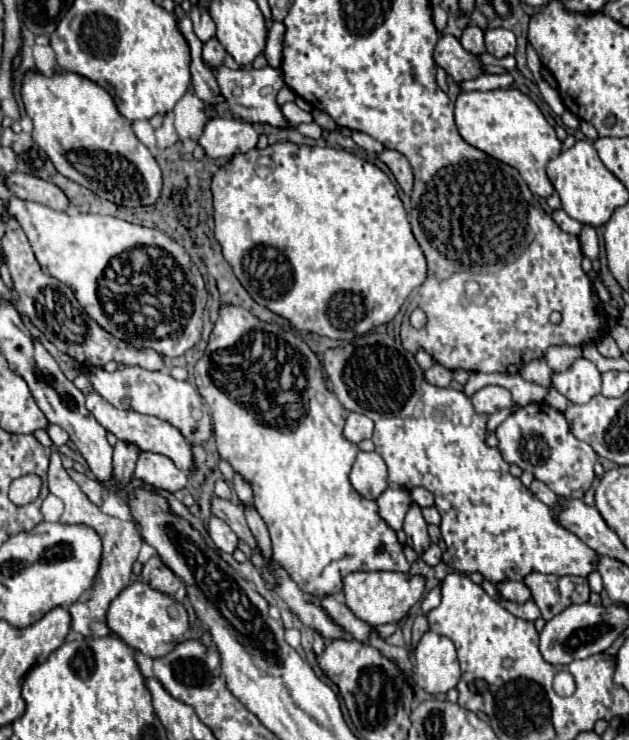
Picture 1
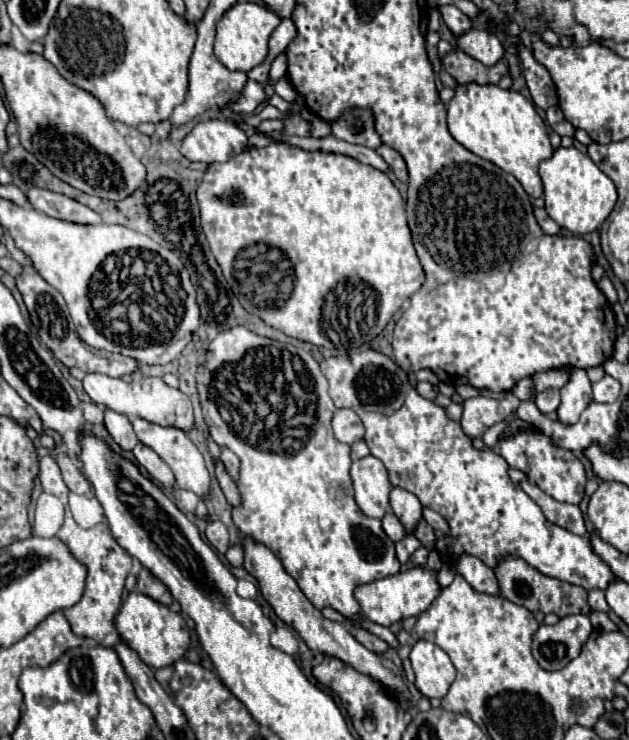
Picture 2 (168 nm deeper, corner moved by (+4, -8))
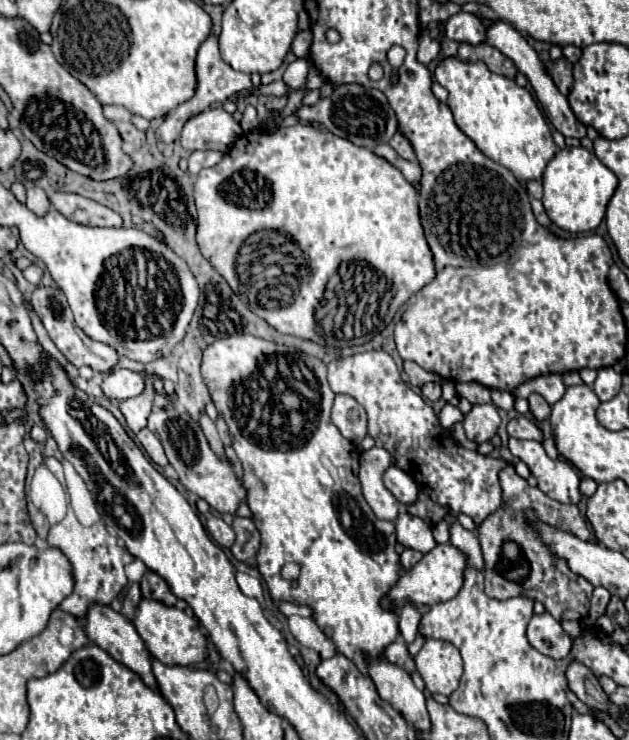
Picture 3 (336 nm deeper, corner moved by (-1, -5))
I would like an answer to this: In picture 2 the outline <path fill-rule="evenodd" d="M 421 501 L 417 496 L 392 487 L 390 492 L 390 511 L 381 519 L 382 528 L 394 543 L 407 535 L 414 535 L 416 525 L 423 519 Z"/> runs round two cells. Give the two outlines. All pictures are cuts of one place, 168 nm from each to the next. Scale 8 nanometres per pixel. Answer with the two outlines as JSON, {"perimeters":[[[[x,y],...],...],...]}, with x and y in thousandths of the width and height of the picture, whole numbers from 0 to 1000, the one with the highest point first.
{"perimeters":[[[[623,658],[620,665],[620,691],[641,707],[649,723],[658,723],[661,709],[672,701],[669,677],[663,670],[641,662]]],[[[617,691],[606,701],[607,714],[626,734],[641,730],[649,723],[641,707],[628,697],[625,691]]]]}

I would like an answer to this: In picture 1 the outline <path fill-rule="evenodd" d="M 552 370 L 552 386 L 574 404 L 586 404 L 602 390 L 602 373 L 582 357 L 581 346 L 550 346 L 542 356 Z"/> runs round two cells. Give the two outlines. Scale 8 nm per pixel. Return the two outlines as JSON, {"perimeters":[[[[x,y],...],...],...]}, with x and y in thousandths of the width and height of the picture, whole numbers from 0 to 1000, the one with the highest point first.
{"perimeters":[[[[884,466],[874,468],[862,481],[876,497],[878,504],[901,501],[914,486],[925,482],[924,468]]],[[[930,482],[914,486],[908,497],[878,504],[878,522],[913,546],[932,546],[957,527],[957,504]]]]}

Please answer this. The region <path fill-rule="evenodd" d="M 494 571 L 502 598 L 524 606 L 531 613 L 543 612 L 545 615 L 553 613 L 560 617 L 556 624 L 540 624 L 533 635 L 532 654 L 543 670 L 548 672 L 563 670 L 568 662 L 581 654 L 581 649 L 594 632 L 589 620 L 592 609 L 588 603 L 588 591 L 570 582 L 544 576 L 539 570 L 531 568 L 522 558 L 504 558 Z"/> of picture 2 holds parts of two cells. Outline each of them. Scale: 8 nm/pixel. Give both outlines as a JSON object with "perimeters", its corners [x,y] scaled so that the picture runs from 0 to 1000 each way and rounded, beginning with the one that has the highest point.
{"perimeters":[[[[801,754],[785,772],[793,786],[797,807],[833,819],[844,828],[863,827],[866,831],[879,828],[895,835],[908,830],[936,831],[941,827],[935,815],[933,797],[887,781],[865,778],[857,770],[844,768],[830,754]]],[[[908,830],[890,835],[884,843],[868,845],[860,842],[857,850],[851,853],[846,866],[847,889],[854,892],[857,900],[871,908],[895,905],[903,895],[914,892],[924,877],[933,869],[940,855],[944,854],[943,846],[936,838],[936,831]]]]}

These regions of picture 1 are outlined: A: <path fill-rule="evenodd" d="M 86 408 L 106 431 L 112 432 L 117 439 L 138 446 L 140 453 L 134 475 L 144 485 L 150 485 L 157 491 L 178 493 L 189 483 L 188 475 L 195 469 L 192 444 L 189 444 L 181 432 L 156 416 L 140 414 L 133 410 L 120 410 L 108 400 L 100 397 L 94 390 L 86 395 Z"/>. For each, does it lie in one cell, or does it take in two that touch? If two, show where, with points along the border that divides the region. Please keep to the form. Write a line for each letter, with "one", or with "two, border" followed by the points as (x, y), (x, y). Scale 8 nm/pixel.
A: two, border (140, 451), (150, 450), (162, 453), (180, 469), (189, 473)

